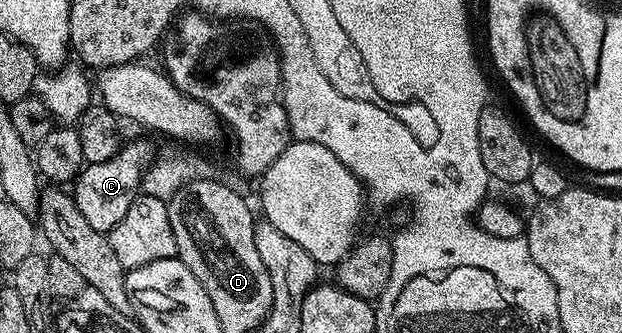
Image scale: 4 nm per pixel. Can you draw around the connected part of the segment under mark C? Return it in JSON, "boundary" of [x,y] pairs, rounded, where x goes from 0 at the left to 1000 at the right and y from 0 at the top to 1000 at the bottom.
{"boundary":[[[219,420],[214,432],[201,429],[183,462],[183,474],[143,492],[130,514],[119,544],[122,616],[125,631],[132,631],[138,667],[151,679],[151,691],[172,703],[183,679],[190,679],[190,667],[196,667],[203,631],[209,631],[219,592],[227,586],[232,520],[246,480],[243,438],[232,420]]]}

